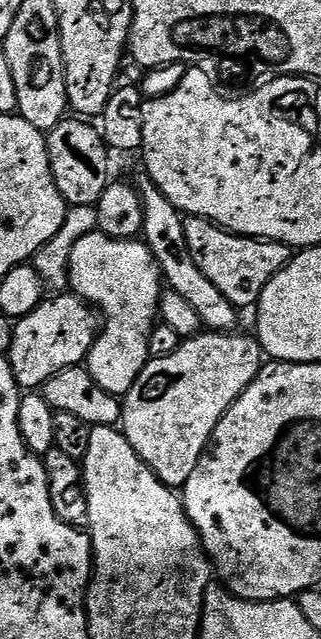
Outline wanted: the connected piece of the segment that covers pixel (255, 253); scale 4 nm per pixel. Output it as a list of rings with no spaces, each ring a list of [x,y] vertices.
[[[185,218],[184,232],[186,245],[190,245],[190,257],[194,257],[194,265],[198,265],[214,289],[218,289],[218,293],[222,293],[222,297],[226,297],[226,301],[238,309],[255,308],[268,282],[286,266],[294,254],[293,248],[286,243],[234,235],[217,223],[211,223],[209,219]]]

